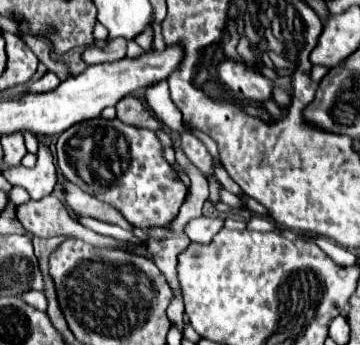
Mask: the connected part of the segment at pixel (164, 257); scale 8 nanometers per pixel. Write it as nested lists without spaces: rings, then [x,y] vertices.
[[[170,235],[166,241],[148,241],[148,251],[152,253],[152,261],[160,267],[160,271],[168,279],[174,291],[174,297],[182,297],[182,289],[176,277],[176,261],[178,261],[178,255],[188,245],[190,245],[188,237],[178,237],[178,235]]]

